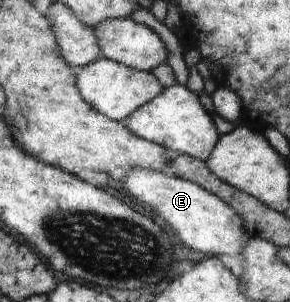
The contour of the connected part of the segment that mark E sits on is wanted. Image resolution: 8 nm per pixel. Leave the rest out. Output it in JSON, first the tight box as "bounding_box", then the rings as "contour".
{"bounding_box":[121,168,251,257],"contour":[[[133,168],[121,179],[129,195],[147,203],[156,213],[164,217],[179,234],[183,245],[209,256],[231,255],[241,257],[251,237],[244,229],[244,219],[236,209],[217,194],[203,189],[195,182],[167,175],[155,170]]]}

